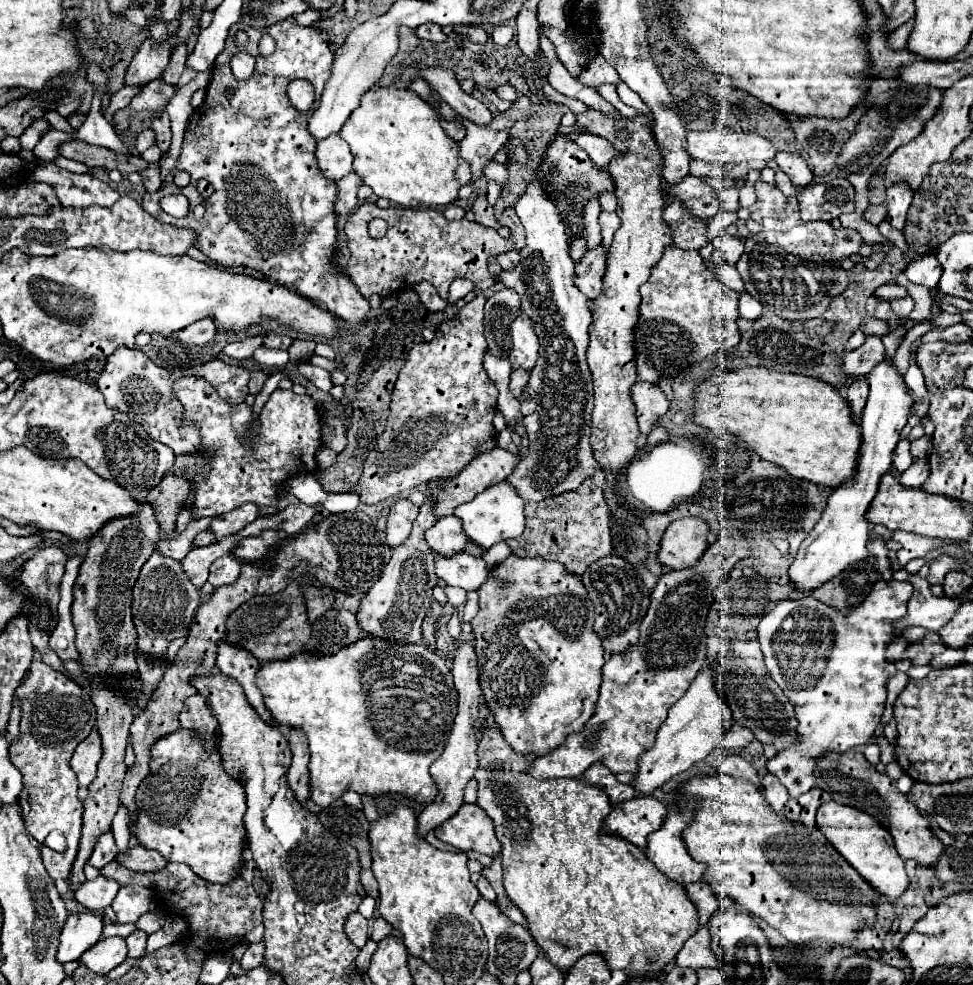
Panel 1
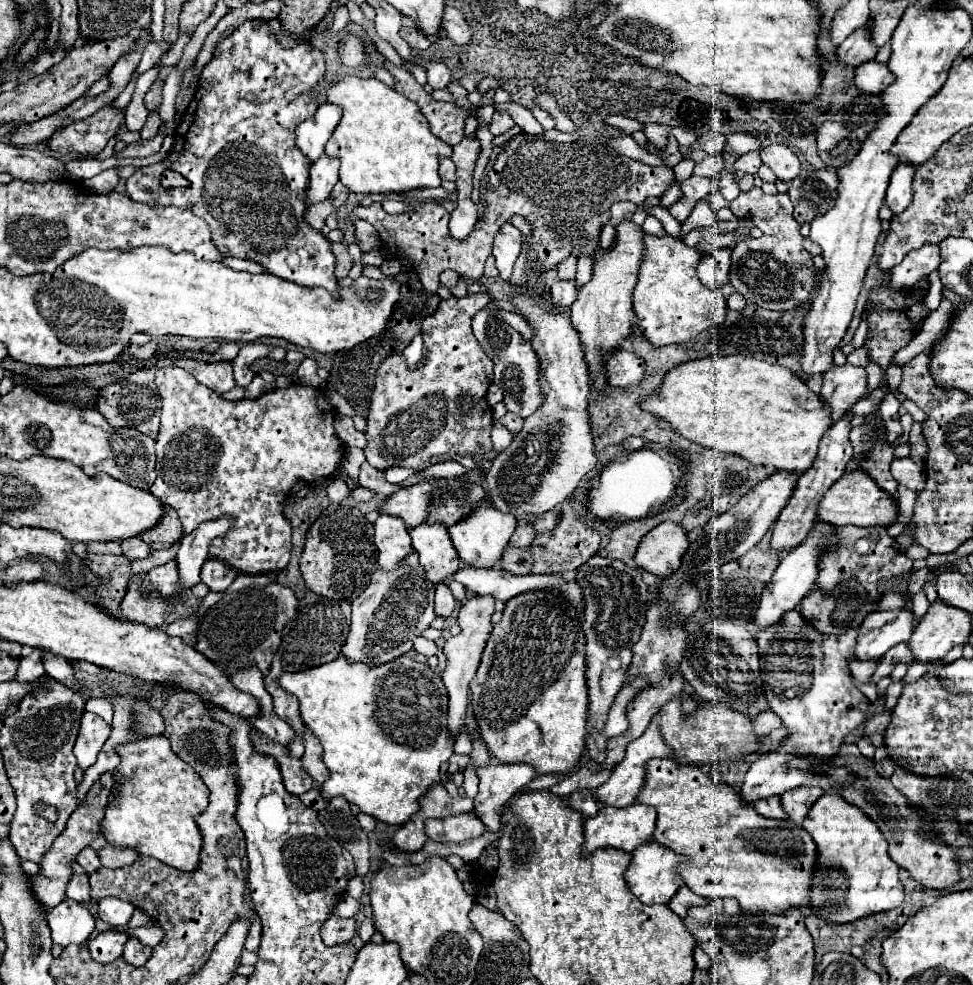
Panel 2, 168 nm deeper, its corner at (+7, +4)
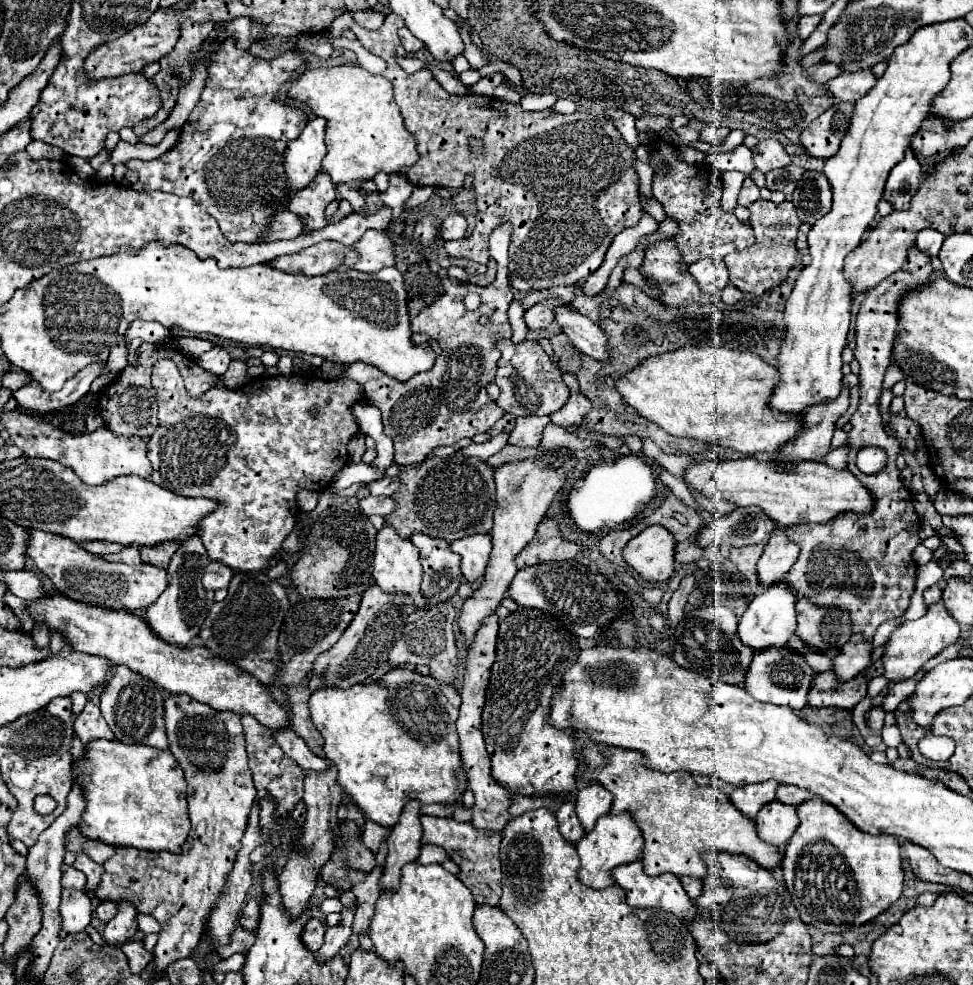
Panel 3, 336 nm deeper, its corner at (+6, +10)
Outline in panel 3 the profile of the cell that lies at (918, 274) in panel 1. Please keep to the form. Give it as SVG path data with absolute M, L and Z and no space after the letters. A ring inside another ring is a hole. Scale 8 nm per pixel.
M924 230L918 234L916 238L916 248L920 248L924 254L928 256L938 256L940 248L942 248L942 242L944 242L944 234L940 234L938 230Z

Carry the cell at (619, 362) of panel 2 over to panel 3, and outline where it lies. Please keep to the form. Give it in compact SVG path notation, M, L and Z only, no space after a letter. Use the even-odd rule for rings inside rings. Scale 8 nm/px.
M558 306L558 308L554 308L554 322L562 328L562 332L572 340L572 344L580 352L584 352L596 360L608 358L608 352L606 352L608 338L604 336L604 332L600 332L600 328L596 328L596 324L590 318L578 314L566 306L564 308Z

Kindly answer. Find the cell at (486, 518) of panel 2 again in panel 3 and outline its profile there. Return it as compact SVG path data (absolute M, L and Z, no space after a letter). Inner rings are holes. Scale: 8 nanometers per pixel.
M476 534L464 540L456 540L456 544L452 544L450 548L452 552L462 556L462 576L466 578L466 582L476 582L484 578L488 556L492 550L490 534Z

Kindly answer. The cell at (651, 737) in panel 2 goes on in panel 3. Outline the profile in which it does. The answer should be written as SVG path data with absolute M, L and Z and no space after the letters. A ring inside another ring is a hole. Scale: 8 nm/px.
M590 784L586 788L580 788L576 794L576 816L580 820L580 826L584 832L590 832L596 824L596 820L604 814L608 814L612 804L612 794L606 792L600 784Z

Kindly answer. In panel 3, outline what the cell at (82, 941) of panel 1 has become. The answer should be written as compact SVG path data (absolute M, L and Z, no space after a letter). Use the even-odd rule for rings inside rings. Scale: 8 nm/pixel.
M64 888L62 890L62 902L60 902L60 916L62 916L62 928L70 934L84 932L92 918L92 900L86 892Z

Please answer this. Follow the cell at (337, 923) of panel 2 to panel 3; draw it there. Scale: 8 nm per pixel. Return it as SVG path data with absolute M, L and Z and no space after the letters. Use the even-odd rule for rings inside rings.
M316 918L308 920L308 924L306 924L304 930L302 930L304 946L306 946L310 952L316 952L316 950L322 946L322 942L324 942L324 932L326 932L326 926L324 926L320 920L316 920Z

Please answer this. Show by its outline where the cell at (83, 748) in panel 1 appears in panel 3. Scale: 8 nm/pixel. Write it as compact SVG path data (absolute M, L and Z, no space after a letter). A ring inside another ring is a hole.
M90 700L86 704L86 708L82 710L82 714L74 718L74 730L84 744L88 744L90 740L96 740L96 738L106 738L106 740L114 738L114 734L108 728L98 704L90 702Z

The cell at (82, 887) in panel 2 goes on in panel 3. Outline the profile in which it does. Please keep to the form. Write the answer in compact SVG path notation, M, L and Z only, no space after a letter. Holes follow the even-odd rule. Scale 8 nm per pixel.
M62 866L62 886L64 888L76 888L76 890L84 890L84 880L86 876L76 870L74 866Z

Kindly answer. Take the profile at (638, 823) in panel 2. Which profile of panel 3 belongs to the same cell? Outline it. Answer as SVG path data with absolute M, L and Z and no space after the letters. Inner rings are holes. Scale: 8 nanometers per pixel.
M618 814L618 816L602 816L596 822L596 828L588 834L584 834L584 838L576 844L578 856L580 856L580 868L578 868L578 880L594 890L602 890L606 886L612 886L614 880L610 876L610 872L616 866L634 862L640 858L642 854L642 832L638 830L636 822L632 822L632 818L628 818L626 814Z

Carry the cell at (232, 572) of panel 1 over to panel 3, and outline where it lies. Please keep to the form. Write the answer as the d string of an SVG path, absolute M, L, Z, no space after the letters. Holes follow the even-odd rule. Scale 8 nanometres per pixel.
M212 562L212 564L206 568L204 576L202 576L202 584L204 584L206 590L216 592L216 590L220 590L220 588L228 588L232 574L234 574L232 568L228 568L228 566L220 564L220 562Z

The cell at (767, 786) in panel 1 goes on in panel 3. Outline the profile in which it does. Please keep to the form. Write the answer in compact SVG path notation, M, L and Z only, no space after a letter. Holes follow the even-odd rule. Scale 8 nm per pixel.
M774 800L772 804L766 804L760 810L760 816L756 818L756 828L760 840L776 846L778 850L784 850L790 836L796 832L800 820L796 816L796 808L782 804Z

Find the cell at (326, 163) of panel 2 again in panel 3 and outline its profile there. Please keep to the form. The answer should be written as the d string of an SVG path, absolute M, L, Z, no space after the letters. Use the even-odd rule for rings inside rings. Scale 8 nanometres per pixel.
M320 172L320 180L314 180L308 188L304 188L304 192L296 192L292 204L288 204L288 210L302 218L304 234L310 234L328 224L324 210L334 198L336 188L332 184L332 178L328 178L326 172Z

